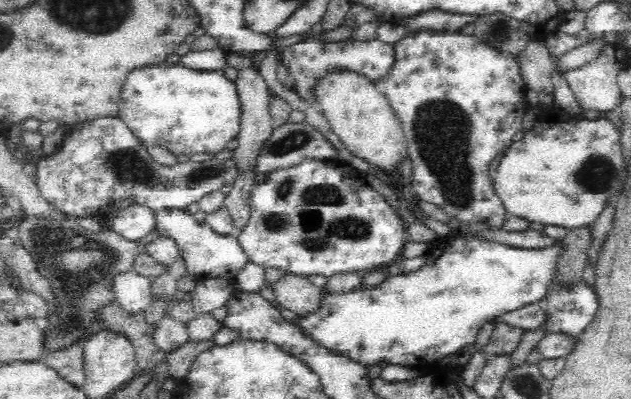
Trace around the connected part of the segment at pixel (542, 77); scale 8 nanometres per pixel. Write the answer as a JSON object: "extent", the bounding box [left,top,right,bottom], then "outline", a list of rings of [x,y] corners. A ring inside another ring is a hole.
{"extent":[515,41,553,95],"outline":[[[529,41],[524,50],[515,57],[519,74],[529,90],[549,91],[552,95],[553,83],[550,72],[553,69],[551,55],[541,42]]]}

